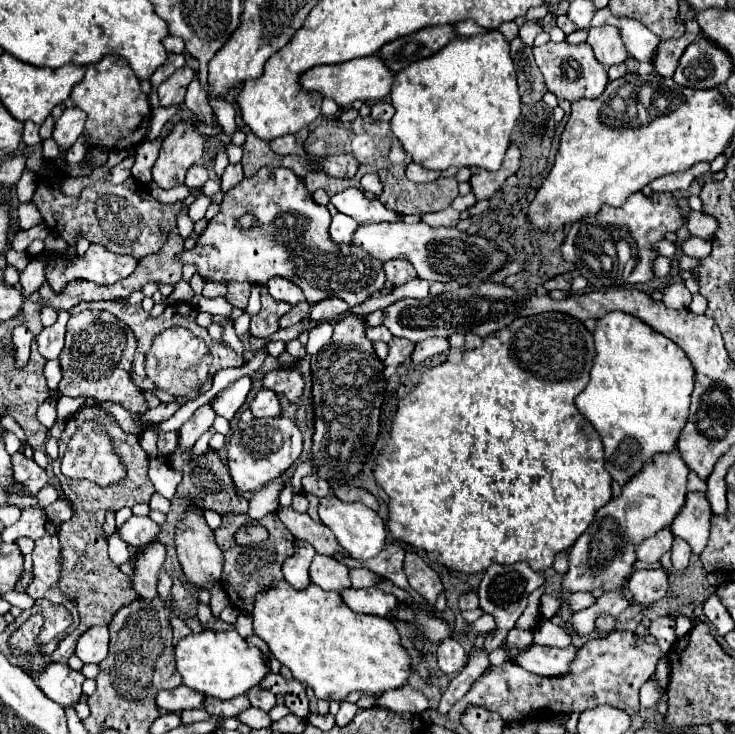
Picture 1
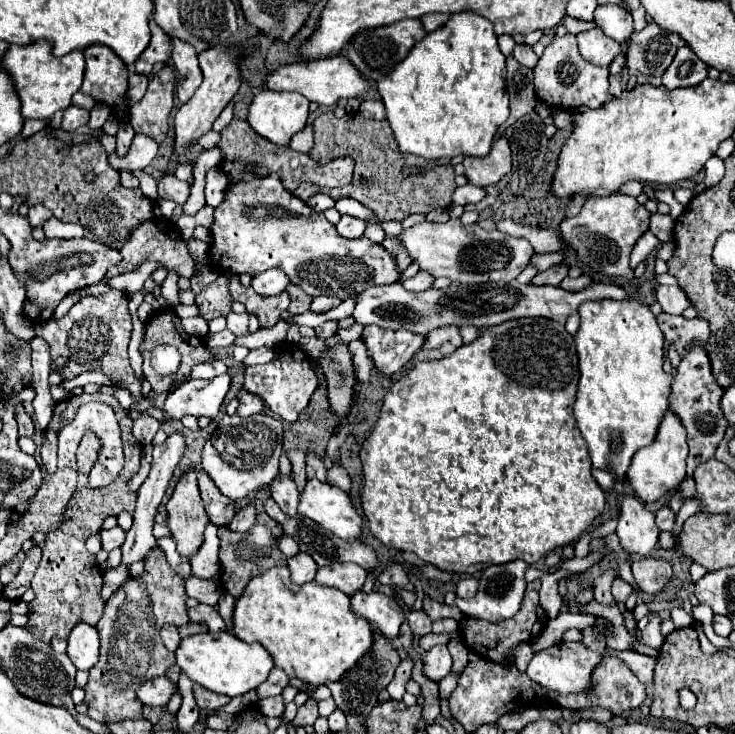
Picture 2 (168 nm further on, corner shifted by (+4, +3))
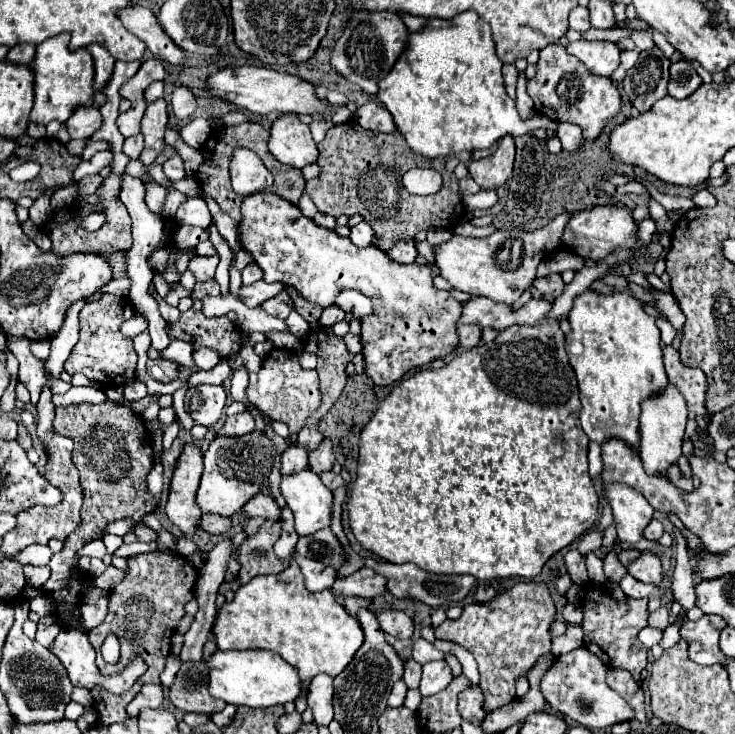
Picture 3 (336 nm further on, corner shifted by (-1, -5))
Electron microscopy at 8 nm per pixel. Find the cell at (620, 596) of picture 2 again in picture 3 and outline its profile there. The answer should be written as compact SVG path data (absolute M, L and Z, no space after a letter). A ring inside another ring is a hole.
M626 575L622 581L620 581L620 587L624 591L624 595L632 597L632 599L640 599L640 597L650 597L654 593L654 585L652 583L640 583L636 581L634 577Z

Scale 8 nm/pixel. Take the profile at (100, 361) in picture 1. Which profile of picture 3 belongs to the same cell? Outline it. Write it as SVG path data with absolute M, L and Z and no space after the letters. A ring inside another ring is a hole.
M102 295L98 301L86 303L80 311L80 339L74 345L68 361L64 363L64 369L70 375L84 373L86 377L96 379L104 387L116 387L116 385L130 383L136 373L138 355L132 347L132 339L124 337L118 329L132 315L134 315L132 301L128 297Z

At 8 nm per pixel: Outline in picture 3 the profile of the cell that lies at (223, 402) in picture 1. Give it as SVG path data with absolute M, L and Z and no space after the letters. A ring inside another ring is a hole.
M198 385L186 391L184 409L200 425L212 427L224 409L226 391L220 385Z

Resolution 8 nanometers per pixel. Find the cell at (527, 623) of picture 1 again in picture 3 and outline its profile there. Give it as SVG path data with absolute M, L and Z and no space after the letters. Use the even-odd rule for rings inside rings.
M518 583L510 591L504 591L490 599L488 603L472 603L462 609L462 615L458 619L446 619L436 629L436 639L446 639L452 643L462 645L468 649L480 671L480 689L484 693L484 711L490 713L514 699L514 683L518 677L526 677L528 671L538 663L542 655L550 653L552 637L550 637L550 625L556 619L556 607L550 599L550 593L546 585L542 583Z

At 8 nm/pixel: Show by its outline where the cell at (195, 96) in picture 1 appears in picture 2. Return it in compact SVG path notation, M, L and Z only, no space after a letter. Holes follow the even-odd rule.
M173 39L173 55L171 55L173 63L175 63L175 71L177 71L177 97L179 99L189 99L193 97L195 89L201 85L201 69L197 63L197 51L179 41Z

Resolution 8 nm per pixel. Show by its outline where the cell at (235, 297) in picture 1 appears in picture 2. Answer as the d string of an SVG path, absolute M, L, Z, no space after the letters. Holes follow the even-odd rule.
M219 275L215 283L207 285L207 289L197 293L195 301L201 311L201 317L207 321L221 317L221 315L229 315L231 303L233 303L233 295L229 291L229 277Z

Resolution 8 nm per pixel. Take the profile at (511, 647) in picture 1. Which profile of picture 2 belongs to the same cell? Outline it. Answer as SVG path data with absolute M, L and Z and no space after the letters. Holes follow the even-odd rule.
M519 643L519 645L517 645L517 651L513 651L513 653L515 653L515 655L513 655L515 665L517 665L521 671L525 671L527 665L529 665L529 661L531 661L531 657L533 657L531 645L529 645L529 643Z

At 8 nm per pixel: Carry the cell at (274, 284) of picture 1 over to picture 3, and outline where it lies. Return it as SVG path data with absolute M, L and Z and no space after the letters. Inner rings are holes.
M266 281L242 285L240 287L240 301L248 308L260 307L264 301L275 297L282 289L284 289L282 283L266 283Z

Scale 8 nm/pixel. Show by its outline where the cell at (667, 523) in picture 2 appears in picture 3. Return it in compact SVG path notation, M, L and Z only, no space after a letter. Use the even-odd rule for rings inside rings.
M652 519L652 521L646 525L646 529L644 529L644 539L658 541L658 539L662 537L662 533L664 533L662 523L660 523L660 521L656 521L656 519Z

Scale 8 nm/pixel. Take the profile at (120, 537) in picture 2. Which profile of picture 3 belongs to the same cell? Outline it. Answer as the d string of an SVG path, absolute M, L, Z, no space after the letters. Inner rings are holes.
M94 539L90 543L86 543L82 549L78 549L76 557L82 557L82 555L88 555L88 557L104 557L106 555L106 547L102 543L102 539Z

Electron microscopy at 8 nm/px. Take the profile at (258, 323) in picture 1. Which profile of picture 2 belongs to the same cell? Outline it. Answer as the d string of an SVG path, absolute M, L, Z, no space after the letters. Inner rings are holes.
M231 275L231 295L235 301L241 301L247 307L249 315L255 315L259 319L261 327L273 327L281 313L289 307L289 295L283 291L279 297L263 297L255 293L251 287L243 287L239 283L239 277Z

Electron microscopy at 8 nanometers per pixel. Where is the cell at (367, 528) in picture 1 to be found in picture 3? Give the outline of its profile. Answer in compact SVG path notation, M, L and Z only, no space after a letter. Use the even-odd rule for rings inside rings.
M312 469L282 475L280 493L294 513L296 533L300 537L312 535L330 526L332 491Z

